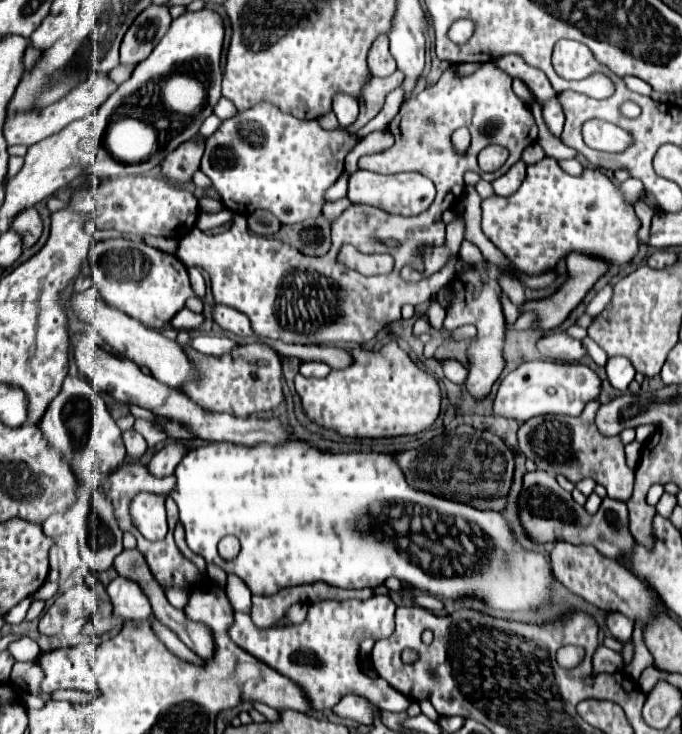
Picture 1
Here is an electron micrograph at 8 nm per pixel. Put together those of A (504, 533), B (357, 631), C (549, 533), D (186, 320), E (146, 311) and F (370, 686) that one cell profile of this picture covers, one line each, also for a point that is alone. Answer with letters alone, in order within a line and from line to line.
A
B F
C
D
E

